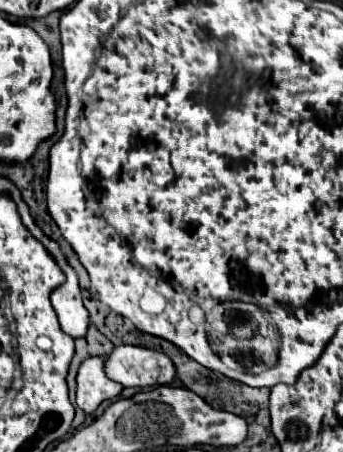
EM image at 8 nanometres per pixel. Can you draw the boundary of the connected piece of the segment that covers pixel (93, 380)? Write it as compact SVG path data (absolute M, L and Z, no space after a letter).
M103 355L87 357L77 373L77 407L87 415L93 413L105 399L115 399L121 395L123 387L111 381L103 373Z

